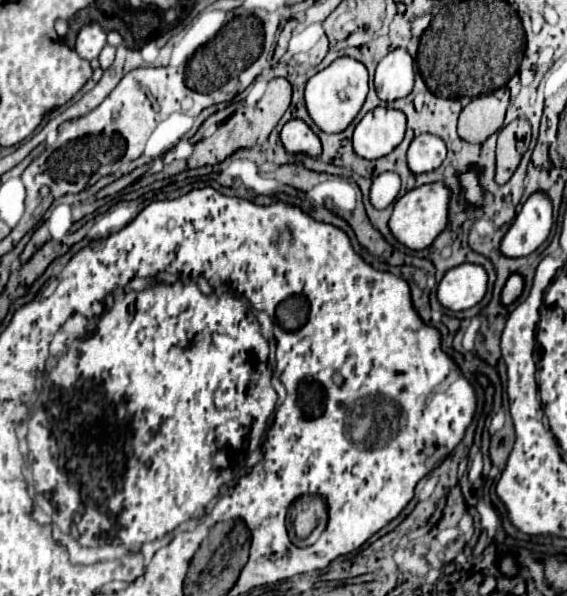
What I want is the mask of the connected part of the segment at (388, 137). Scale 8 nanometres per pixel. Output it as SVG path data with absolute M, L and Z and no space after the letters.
M375 108L367 112L353 132L353 150L357 156L375 160L387 156L405 134L405 114L395 108Z

